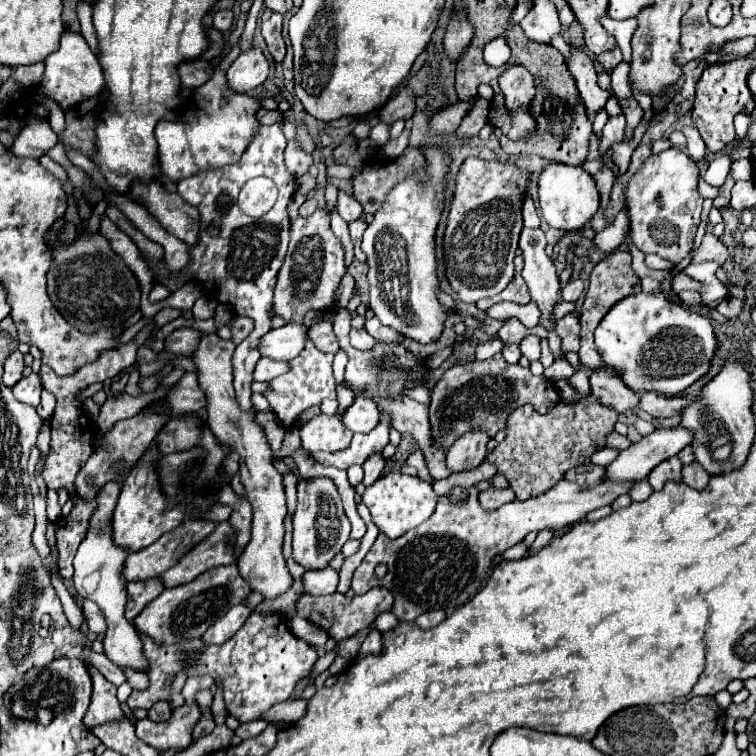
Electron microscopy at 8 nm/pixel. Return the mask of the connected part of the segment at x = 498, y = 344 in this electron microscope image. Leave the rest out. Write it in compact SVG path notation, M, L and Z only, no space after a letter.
M493 339L480 344L475 353L476 360L483 361L493 357L502 350L503 346L503 342L500 339Z

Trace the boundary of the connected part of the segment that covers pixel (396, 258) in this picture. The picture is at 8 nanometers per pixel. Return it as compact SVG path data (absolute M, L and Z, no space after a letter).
M428 148L426 172L416 172L410 180L396 184L380 212L376 212L374 220L368 224L362 240L362 250L370 266L370 308L382 324L422 344L440 336L444 320L450 314L436 298L438 276L434 254L434 232L442 212L448 162L448 156Z

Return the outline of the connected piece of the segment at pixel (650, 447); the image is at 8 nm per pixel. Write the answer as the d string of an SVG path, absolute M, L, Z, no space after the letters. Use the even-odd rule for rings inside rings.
M678 426L670 430L654 430L640 442L632 444L628 450L622 450L616 462L608 464L604 480L618 484L644 480L654 466L658 466L662 460L676 456L690 442L692 432L686 428Z

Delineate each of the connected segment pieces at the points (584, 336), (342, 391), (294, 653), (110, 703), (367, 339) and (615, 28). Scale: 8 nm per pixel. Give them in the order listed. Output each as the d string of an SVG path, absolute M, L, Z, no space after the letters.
M618 248L618 250L614 250L612 254L608 254L604 260L600 260L600 262L594 266L594 270L590 272L590 286L588 286L586 300L584 300L582 312L580 312L582 332L580 332L580 350L578 350L580 362L582 362L588 370L596 370L596 368L604 366L604 362L600 360L600 354L598 354L598 350L596 350L596 344L594 344L594 330L596 330L596 326L598 326L600 320L606 316L608 308L612 308L612 304L616 304L616 300L622 300L624 296L630 296L630 294L640 292L640 278L632 272L630 262L632 262L630 252Z
M338 384L336 386L336 392L338 392L338 412L342 412L344 408L348 408L348 404L352 404L352 400L356 398L344 384Z
M252 614L244 626L224 644L206 644L202 638L190 638L190 640L180 640L176 644L158 644L154 638L138 632L140 640L142 640L142 654L148 662L146 668L146 676L148 676L148 688L146 690L134 690L128 698L128 706L134 708L152 708L156 702L170 700L170 692L172 692L172 680L176 678L180 672L186 674L186 678L194 678L194 676L212 676L216 682L222 684L222 694L224 694L224 702L226 702L226 710L230 716L234 716L240 722L250 722L250 720L258 720L270 706L288 700L288 696L292 694L296 682L300 678L306 678L318 658L316 650L304 642L302 638L294 636L288 620L280 614L270 614L270 616L262 616L262 614Z
M90 668L90 676L92 676L92 682L94 682L94 690L92 690L90 708L84 716L84 726L96 728L96 726L106 724L106 722L124 720L124 712L122 712L120 702L116 698L116 686L112 682L108 682L94 668Z
M365 328L356 330L352 329L352 346L358 348L359 350L368 350L373 348L375 340L366 331Z
M604 16L602 24L616 38L616 42L624 54L624 62L630 62L630 40L632 40L632 34L636 30L636 18L612 20L612 18Z

